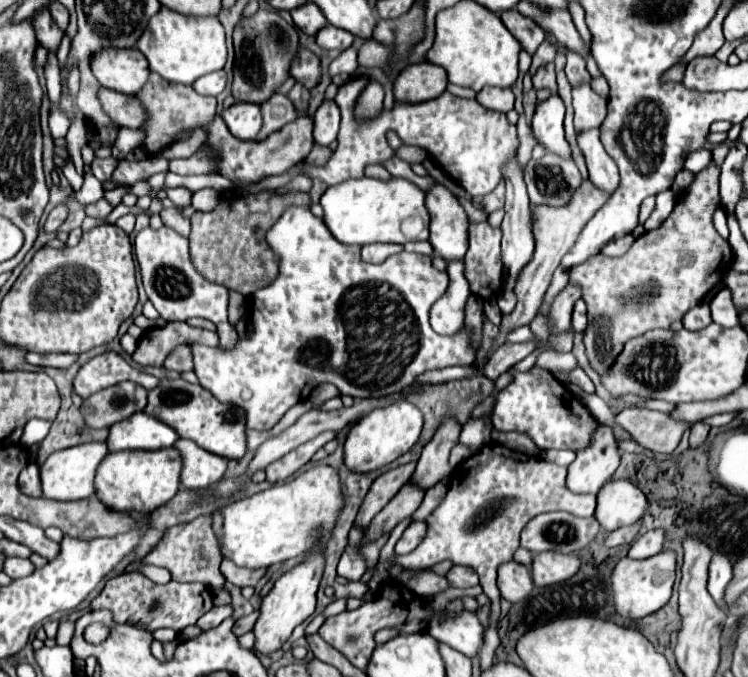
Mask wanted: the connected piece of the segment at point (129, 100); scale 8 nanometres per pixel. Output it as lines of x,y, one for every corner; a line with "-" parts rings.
100,88
98,100
106,116
112,122
118,122
120,128
138,128
146,120
146,112
142,112
142,106
134,96

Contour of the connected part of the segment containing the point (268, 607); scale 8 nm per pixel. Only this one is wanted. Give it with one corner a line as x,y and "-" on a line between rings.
314,552
306,562
294,566
290,572
282,574
274,588
270,590
270,594
262,600
262,606
260,606
260,616
256,620
256,626
254,626
254,636
256,636
256,642
254,642
254,650
258,654
272,654
276,650
282,648
282,644
290,638
292,630
302,624
316,608
316,590
318,590
318,584
320,584
320,578
322,578
322,568
324,568
324,556

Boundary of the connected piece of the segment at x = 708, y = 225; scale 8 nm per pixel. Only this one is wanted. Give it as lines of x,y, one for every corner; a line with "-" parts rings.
710,162
708,168
694,174
692,184
684,190
684,194
680,196
672,214
666,218
666,222
658,230
642,234
632,244
632,248
620,258
596,254
596,256
588,258
586,262
582,262
580,266
574,266
570,270
570,282
578,284
582,288
582,298
588,306
588,326
584,330
586,356
590,360
592,370
598,372
600,376
608,374
608,370
612,368
612,364
616,362
618,354
622,352
624,344
630,338
642,336
654,328
664,328
664,330
670,328
672,322
680,320
690,308
700,304
702,298
716,284
720,284
726,278
726,274
730,272
732,248
730,248
728,240
724,240
712,224
712,216
720,208
718,180
720,180
720,166

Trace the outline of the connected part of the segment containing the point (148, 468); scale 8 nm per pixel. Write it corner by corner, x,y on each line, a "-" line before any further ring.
174,448
108,452
108,456
98,466
94,490
98,500
112,510
154,512
156,508
164,506
168,500
172,500
174,494
178,492
180,470
182,470
182,460

